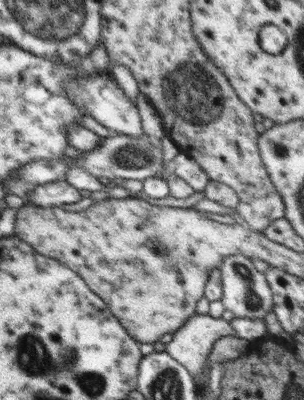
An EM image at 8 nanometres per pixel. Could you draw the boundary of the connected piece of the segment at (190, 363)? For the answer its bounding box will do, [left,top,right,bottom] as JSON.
[165,313,236,383]

